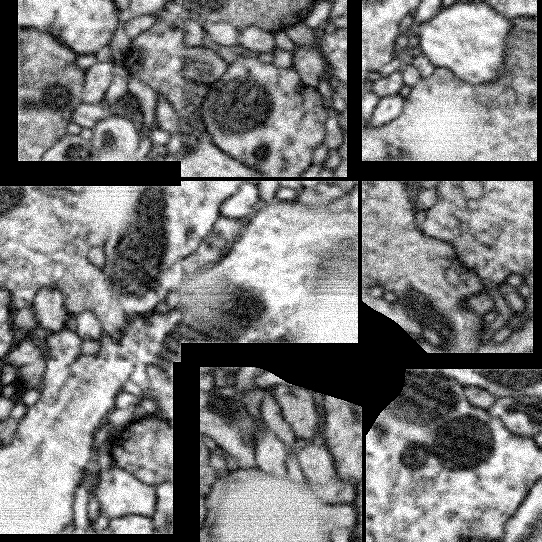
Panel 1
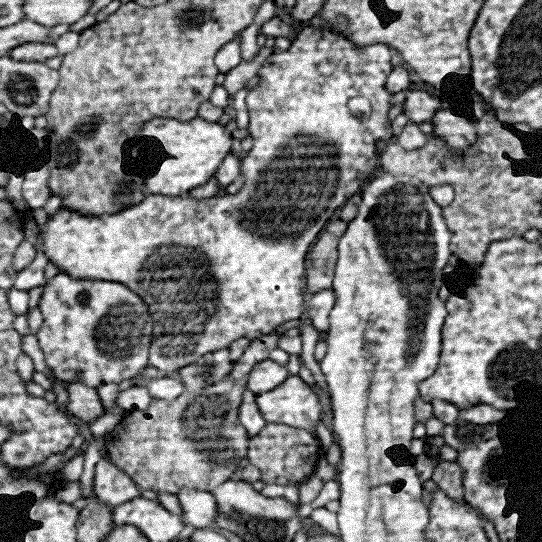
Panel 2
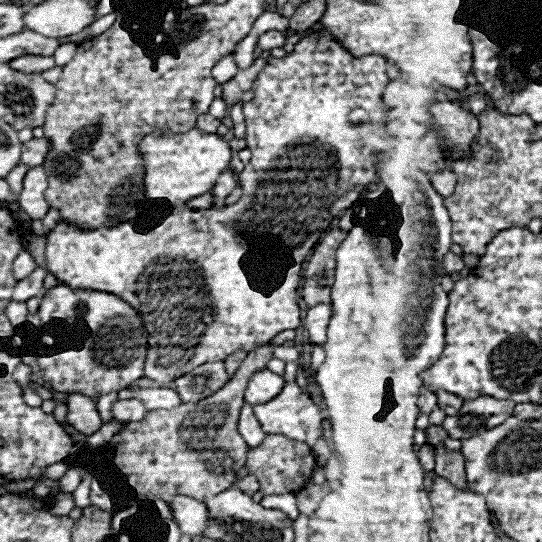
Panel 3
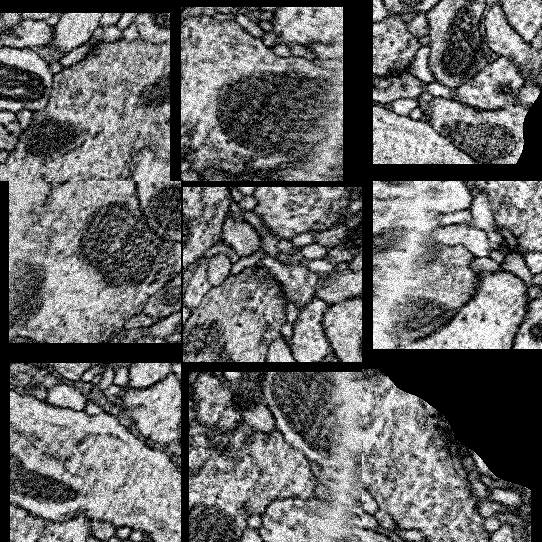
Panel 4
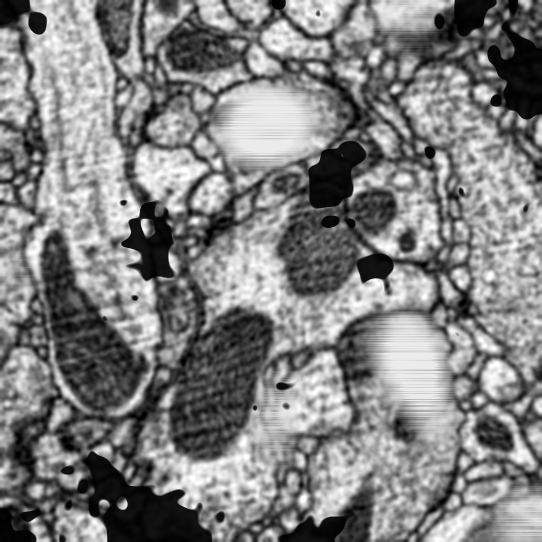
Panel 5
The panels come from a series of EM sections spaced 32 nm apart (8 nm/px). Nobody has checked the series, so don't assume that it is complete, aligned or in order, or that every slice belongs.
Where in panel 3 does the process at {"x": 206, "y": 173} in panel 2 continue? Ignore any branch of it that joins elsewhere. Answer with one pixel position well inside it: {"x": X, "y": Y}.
{"x": 179, "y": 166}

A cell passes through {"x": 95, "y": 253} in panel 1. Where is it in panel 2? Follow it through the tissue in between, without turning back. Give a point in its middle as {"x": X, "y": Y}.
{"x": 443, "y": 195}

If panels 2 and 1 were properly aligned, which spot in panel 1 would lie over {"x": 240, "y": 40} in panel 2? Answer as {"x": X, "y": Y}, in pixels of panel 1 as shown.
{"x": 374, "y": 117}

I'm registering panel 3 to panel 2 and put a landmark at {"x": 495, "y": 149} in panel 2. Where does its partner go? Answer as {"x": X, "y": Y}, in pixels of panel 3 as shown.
{"x": 498, "y": 139}

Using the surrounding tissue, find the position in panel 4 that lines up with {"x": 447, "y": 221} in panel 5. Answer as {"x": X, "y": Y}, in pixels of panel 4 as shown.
{"x": 369, "y": 521}

